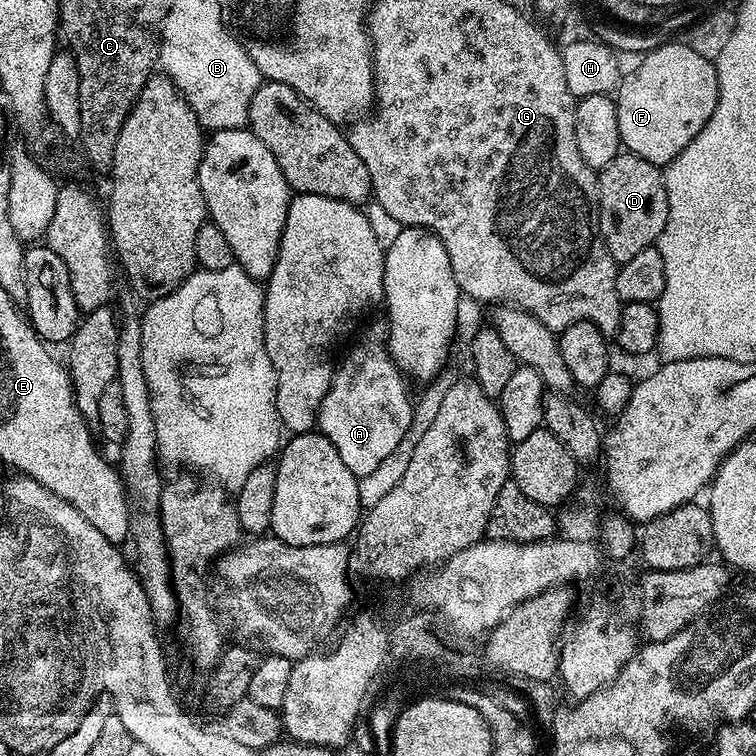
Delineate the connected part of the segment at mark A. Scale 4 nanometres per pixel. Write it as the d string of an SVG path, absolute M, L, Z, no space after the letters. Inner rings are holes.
M364 340L356 344L348 352L348 357L341 364L335 365L330 390L326 398L322 398L320 412L316 415L316 422L320 435L326 437L338 450L338 458L346 462L348 469L357 478L372 476L396 451L400 444L405 443L404 435L410 430L412 421L412 410L414 407L414 396L408 393L406 377L396 363L392 361L392 355L388 353L387 343L380 340Z

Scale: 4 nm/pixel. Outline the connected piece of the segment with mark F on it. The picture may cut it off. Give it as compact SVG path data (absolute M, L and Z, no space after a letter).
M661 42L652 52L643 53L639 57L640 65L628 72L620 81L619 89L615 93L616 109L618 110L618 134L620 143L627 151L638 158L646 158L646 162L657 166L667 166L710 122L714 114L714 106L718 106L718 74L714 66L706 58L692 50L690 46L679 42Z

